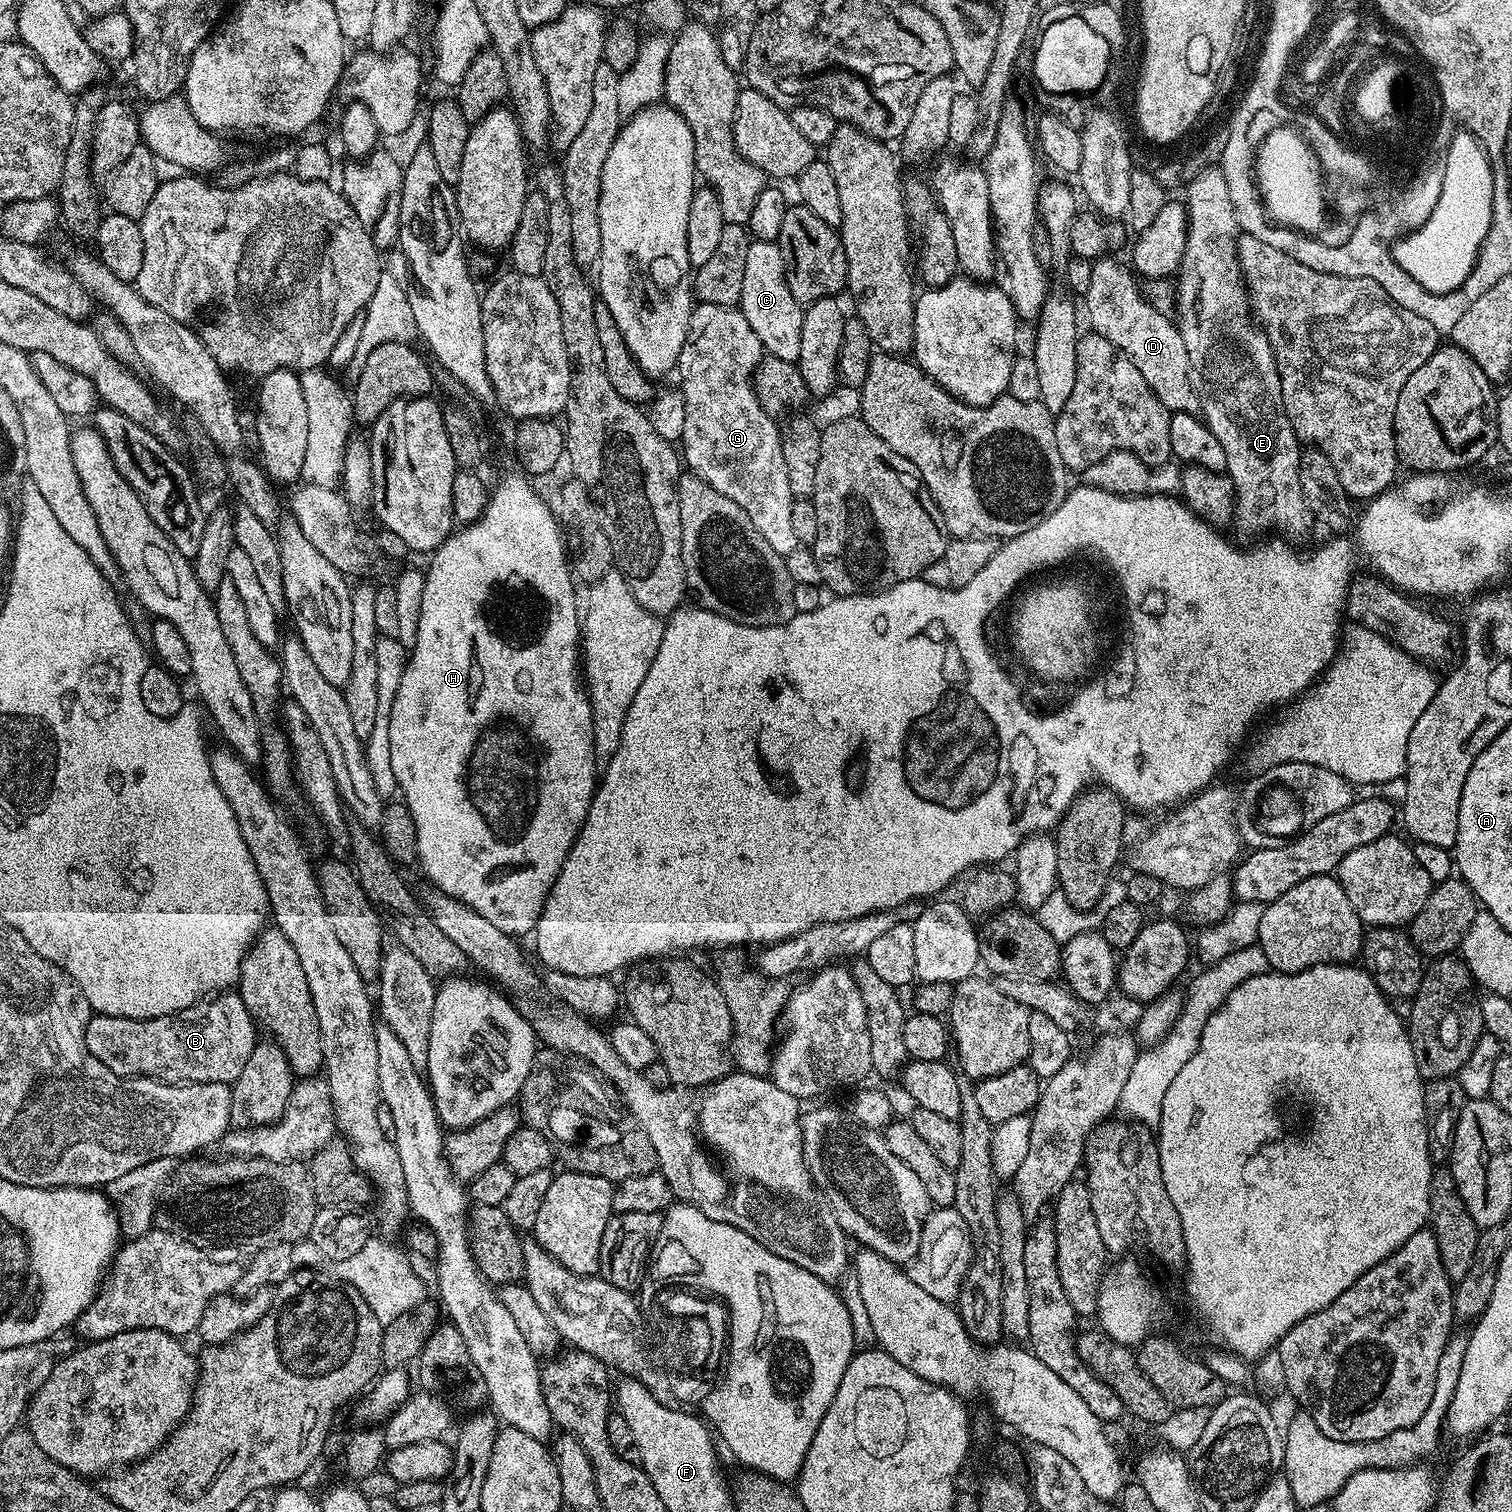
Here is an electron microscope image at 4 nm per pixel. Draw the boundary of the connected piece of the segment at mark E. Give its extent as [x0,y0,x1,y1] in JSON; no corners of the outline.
[1174,166,1314,538]

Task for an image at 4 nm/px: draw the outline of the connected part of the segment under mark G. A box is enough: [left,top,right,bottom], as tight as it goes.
[674,303,798,557]

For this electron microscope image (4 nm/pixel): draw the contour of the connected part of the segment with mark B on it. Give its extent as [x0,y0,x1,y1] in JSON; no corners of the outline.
[86,994,258,1086]

